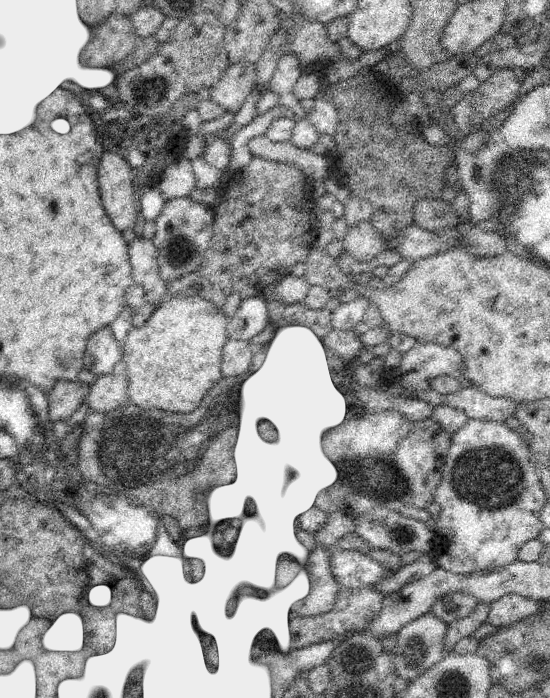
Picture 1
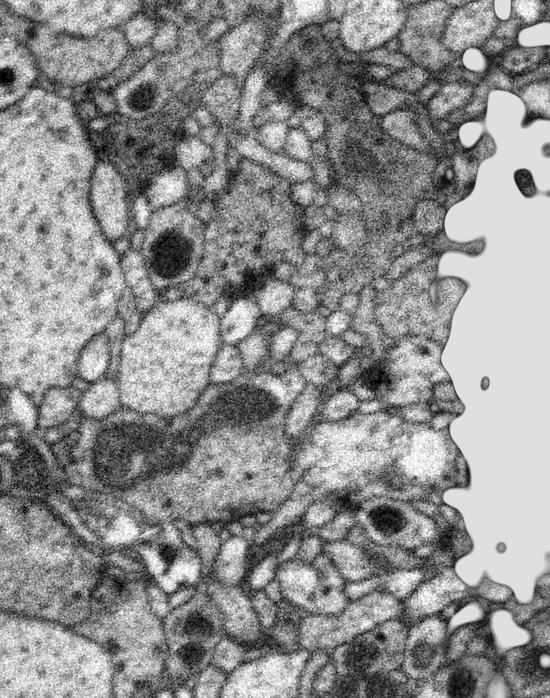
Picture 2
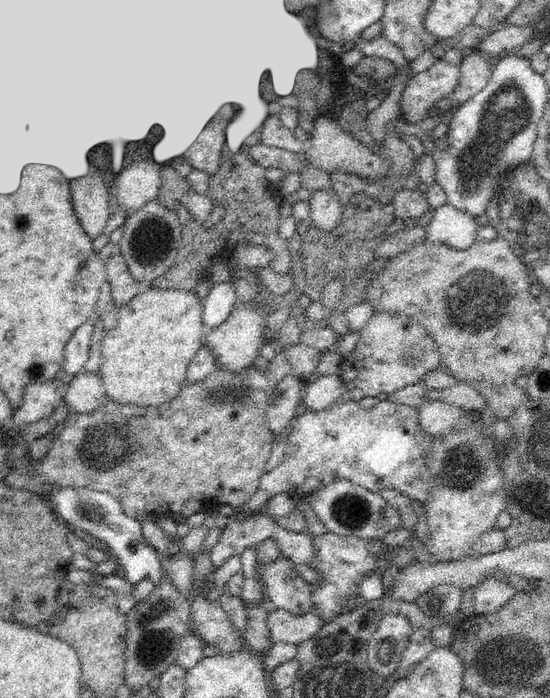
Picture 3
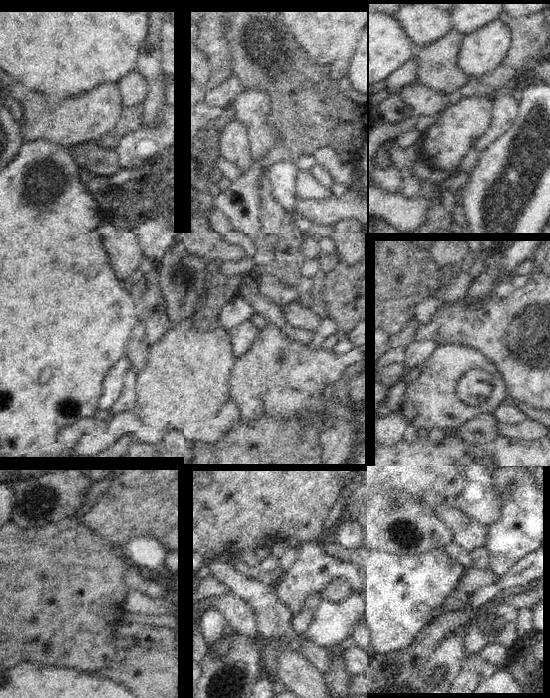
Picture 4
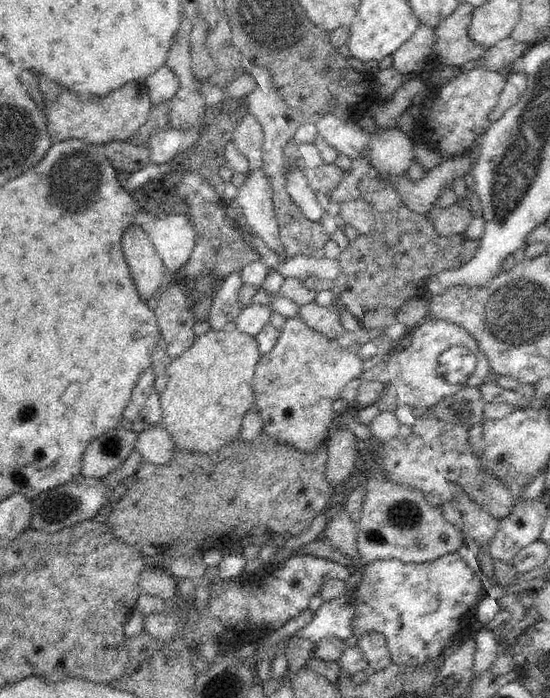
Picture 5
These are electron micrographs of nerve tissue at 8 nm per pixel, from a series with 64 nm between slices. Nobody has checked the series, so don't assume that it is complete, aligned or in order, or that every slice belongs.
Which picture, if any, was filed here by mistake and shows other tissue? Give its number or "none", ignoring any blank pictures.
none

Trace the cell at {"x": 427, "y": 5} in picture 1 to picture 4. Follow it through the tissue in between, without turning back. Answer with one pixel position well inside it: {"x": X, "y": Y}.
{"x": 437, "y": 64}

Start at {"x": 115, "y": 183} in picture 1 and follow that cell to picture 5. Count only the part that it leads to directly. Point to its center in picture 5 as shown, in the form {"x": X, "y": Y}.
{"x": 148, "y": 269}

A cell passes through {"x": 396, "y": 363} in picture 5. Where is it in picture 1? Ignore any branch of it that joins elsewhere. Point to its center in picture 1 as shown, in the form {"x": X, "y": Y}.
{"x": 425, "y": 360}

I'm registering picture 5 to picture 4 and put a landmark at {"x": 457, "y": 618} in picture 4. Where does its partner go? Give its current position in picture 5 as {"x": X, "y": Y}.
{"x": 470, "y": 627}

